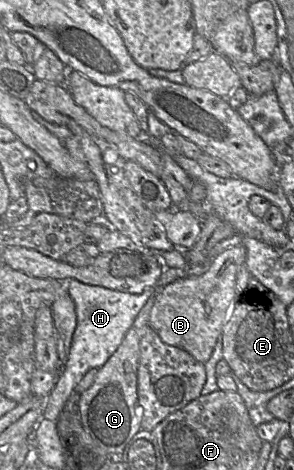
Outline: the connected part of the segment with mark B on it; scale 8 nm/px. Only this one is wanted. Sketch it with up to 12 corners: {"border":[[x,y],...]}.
{"border":[[243,244],[160,289],[149,325],[210,359],[237,294]]}

